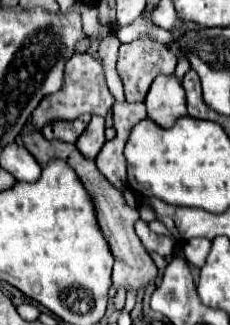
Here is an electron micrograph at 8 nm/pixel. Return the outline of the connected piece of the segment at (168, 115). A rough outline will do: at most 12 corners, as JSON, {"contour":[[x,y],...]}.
{"contour":[[155,78],[145,98],[147,118],[171,128],[187,116],[179,80]]}

